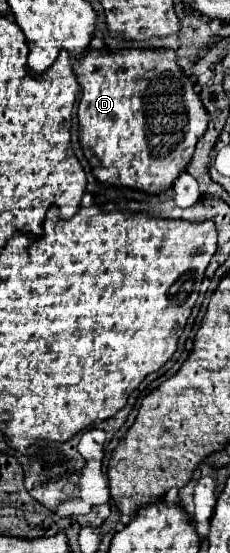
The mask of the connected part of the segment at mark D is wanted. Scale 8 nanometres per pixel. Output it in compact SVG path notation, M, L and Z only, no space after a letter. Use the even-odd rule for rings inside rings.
M90 48L76 60L76 64L76 78L82 86L82 98L78 104L80 144L96 180L146 194L168 190L180 172L186 170L196 142L204 136L208 126L208 114L188 76L176 64L176 54L172 50L120 50L102 54Z

